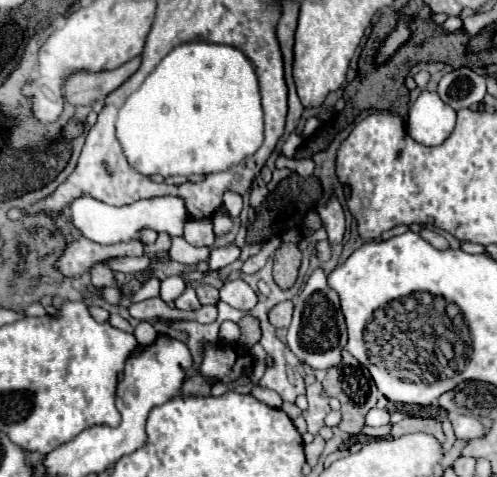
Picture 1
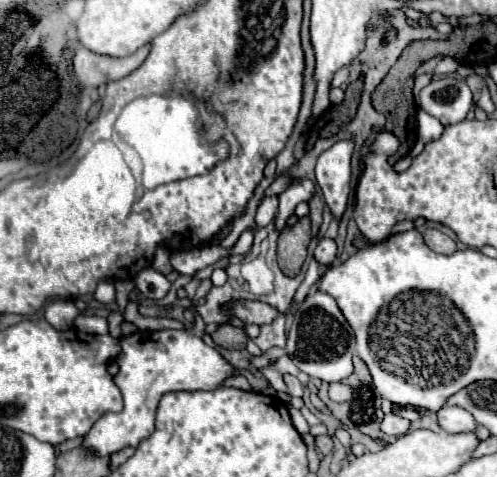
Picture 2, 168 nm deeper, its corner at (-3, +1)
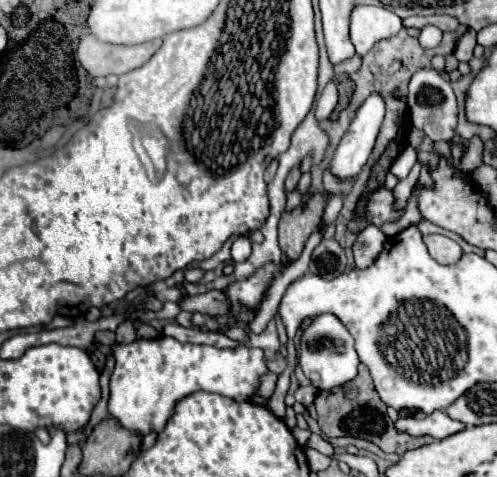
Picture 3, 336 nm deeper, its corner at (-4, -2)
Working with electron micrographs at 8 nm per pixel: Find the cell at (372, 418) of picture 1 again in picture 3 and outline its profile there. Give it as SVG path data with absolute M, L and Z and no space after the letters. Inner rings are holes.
M434 412L422 420L416 420L412 416L404 416L396 422L396 428L400 432L406 432L410 436L432 436L436 440L448 438L460 430L464 430L464 424L458 420L452 420L446 412Z

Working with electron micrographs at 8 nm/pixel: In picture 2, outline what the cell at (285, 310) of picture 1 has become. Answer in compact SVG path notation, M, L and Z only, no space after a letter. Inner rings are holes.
M239 301L233 305L231 317L241 319L243 323L255 323L255 325L267 325L273 323L281 313L261 301Z

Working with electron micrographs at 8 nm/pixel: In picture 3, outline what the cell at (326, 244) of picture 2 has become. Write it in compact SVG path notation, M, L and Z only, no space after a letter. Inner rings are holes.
M322 238L322 242L314 248L310 260L310 272L332 280L346 270L346 254L342 246L334 238Z

